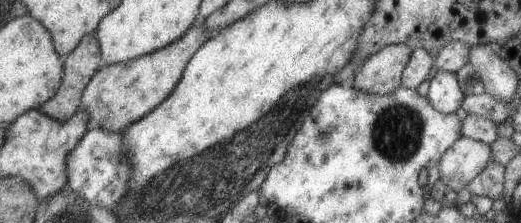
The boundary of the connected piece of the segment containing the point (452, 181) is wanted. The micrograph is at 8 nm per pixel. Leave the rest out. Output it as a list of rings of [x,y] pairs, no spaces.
[[[459,137],[439,161],[441,180],[449,191],[460,192],[490,165],[492,147],[469,137]]]

